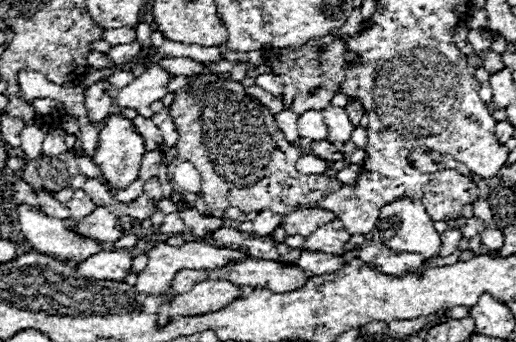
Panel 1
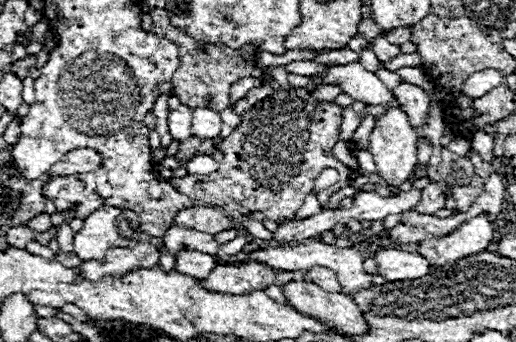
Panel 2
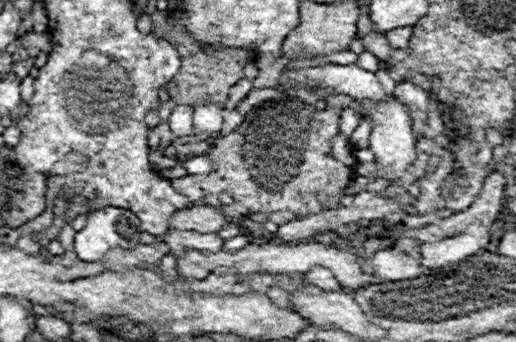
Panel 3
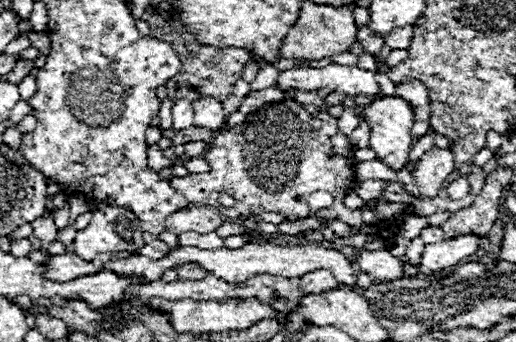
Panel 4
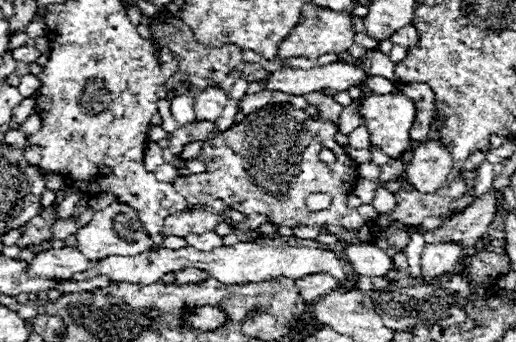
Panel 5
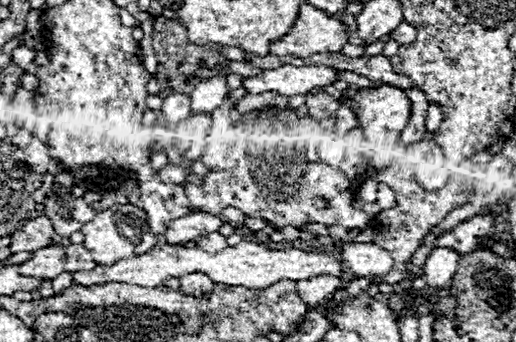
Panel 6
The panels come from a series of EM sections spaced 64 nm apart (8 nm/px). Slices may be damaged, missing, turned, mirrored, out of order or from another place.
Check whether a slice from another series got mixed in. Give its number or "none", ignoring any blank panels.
none

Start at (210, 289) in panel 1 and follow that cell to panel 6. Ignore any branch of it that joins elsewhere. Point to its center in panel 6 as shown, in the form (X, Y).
(373, 320)

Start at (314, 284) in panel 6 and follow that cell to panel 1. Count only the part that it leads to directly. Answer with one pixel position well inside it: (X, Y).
(184, 279)

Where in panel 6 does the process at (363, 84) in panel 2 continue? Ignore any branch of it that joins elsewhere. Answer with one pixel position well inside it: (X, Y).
(287, 81)

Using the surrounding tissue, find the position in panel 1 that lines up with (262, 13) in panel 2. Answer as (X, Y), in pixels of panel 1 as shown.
(253, 13)

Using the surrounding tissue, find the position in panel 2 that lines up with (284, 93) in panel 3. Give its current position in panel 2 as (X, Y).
(284, 93)

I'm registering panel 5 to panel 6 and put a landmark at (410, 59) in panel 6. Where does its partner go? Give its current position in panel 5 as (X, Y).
(416, 60)

